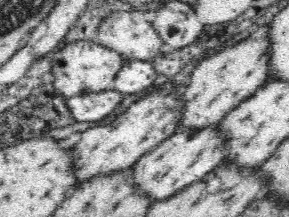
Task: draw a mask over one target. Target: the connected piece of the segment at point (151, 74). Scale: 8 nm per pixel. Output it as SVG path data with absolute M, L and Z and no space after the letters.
M129 60L115 76L113 89L122 94L141 93L153 85L157 77L155 68L150 60Z

